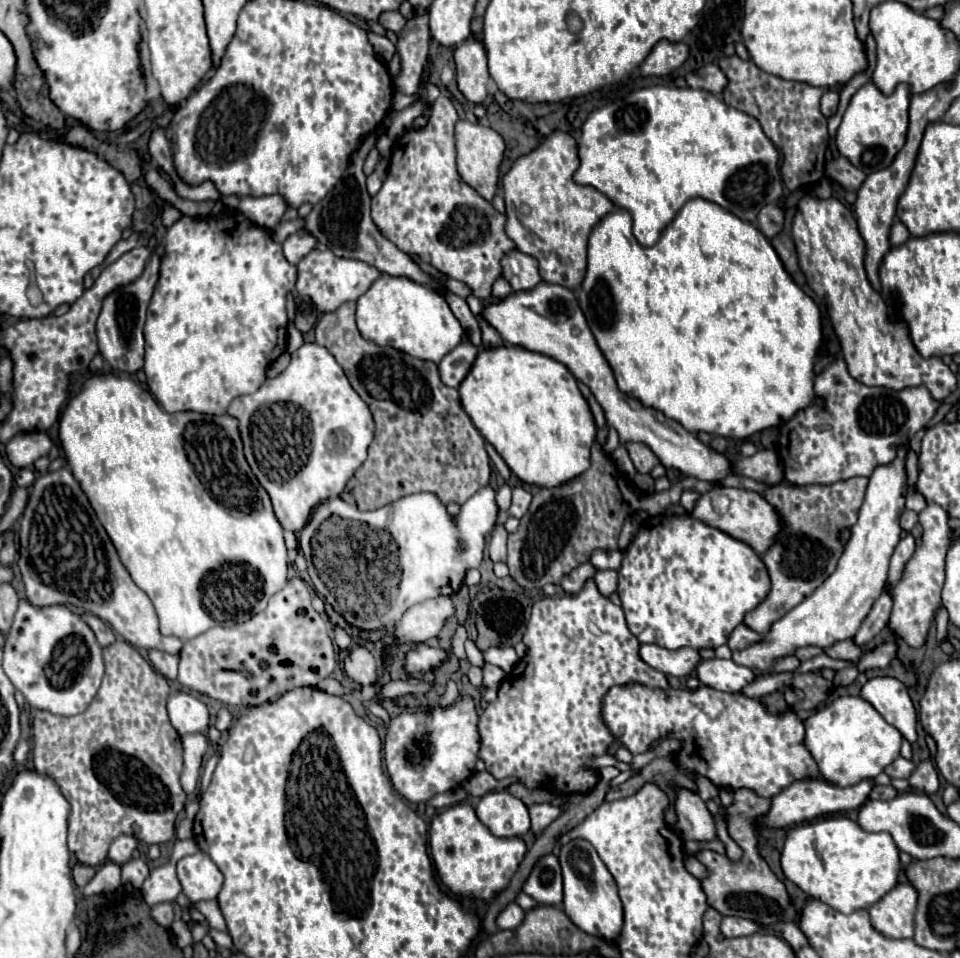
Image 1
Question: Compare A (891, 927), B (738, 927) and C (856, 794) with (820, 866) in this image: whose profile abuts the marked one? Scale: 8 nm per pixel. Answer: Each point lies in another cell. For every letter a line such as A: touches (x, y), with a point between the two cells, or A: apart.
A: touches (885, 894)
B: apart
C: touches (814, 819)

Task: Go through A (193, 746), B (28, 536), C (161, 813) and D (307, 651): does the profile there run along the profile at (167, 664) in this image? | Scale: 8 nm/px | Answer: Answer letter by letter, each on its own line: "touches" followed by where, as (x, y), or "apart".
A: apart
B: touches (162, 650)
C: touches (156, 669)
D: touches (177, 668)

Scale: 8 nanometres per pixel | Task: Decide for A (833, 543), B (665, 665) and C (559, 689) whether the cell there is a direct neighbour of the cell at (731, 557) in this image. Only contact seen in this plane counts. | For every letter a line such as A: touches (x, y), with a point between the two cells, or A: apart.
A: touches (767, 592)
B: touches (670, 648)
C: touches (628, 625)

